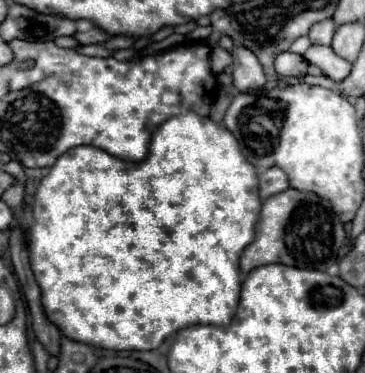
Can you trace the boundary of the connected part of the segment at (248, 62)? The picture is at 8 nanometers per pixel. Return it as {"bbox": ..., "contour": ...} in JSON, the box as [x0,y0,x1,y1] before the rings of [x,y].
{"bbox":[232,47,266,91],"contour":[[[246,47],[232,49],[232,77],[238,91],[256,91],[266,85],[266,75],[260,61]]]}

